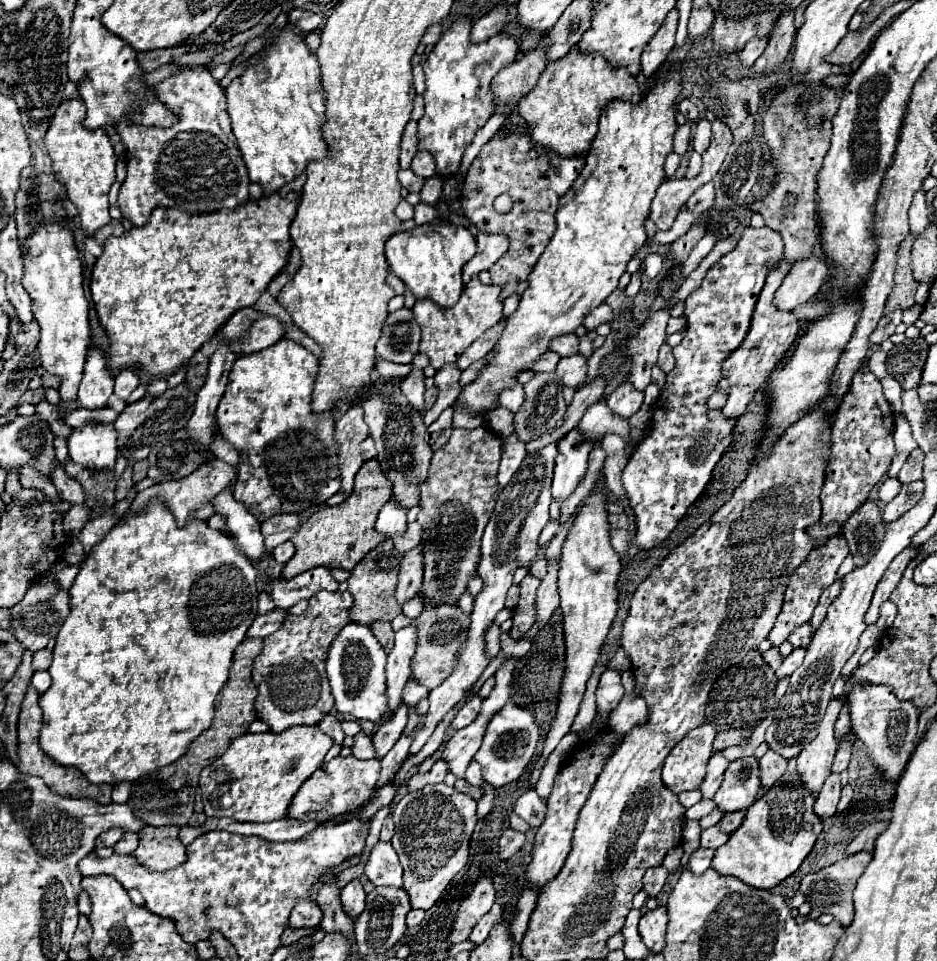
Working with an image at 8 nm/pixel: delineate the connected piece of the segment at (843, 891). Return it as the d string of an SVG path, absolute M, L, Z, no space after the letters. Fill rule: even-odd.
M856 853L856 855L850 855L846 859L840 859L816 873L810 873L810 875L804 875L804 879L800 881L800 887L798 891L806 895L806 903L812 905L814 911L818 913L830 913L834 915L834 919L842 925L842 927L848 927L852 923L852 917L854 917L854 907L852 907L852 889L856 887L856 881L858 877L864 873L864 869L868 867L872 859L872 853Z

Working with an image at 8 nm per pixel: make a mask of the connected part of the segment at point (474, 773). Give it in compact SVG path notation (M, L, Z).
M470 761L470 765L468 765L468 769L466 769L466 781L468 783L472 783L472 785L478 785L480 787L480 783L482 783L482 773L480 773L480 763L478 761Z

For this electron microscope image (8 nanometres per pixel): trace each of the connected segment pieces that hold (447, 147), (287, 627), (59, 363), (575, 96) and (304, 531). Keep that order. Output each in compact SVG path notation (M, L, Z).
M458 19L434 45L432 53L422 63L426 75L424 115L418 121L418 149L424 149L436 159L436 175L450 177L460 167L466 147L472 143L474 133L492 115L490 83L496 73L508 67L518 53L518 43L510 35L496 35L480 45L468 41L470 23Z
M318 591L310 597L310 605L302 615L288 615L284 625L264 639L262 653L252 665L252 681L258 689L256 713L268 723L270 731L282 733L296 725L318 725L320 717L334 707L324 673L324 653L336 629L350 623L350 605L352 595L348 591Z
M52 223L28 237L28 257L24 259L22 283L34 303L34 317L40 325L38 351L42 357L42 369L60 379L60 403L56 409L60 411L60 421L64 421L66 415L76 409L76 391L82 381L90 343L88 301L82 287L82 263L70 229L62 227L60 223Z
M572 47L566 57L550 63L544 69L544 73L540 75L534 89L518 101L518 113L524 119L524 123L528 125L528 129L530 129L528 135L534 143L540 143L542 147L546 147L562 157L582 157L584 153L588 153L588 145L590 145L592 137L596 135L598 117L600 117L602 109L614 99L622 99L622 101L636 105L640 101L640 89L638 89L636 79L626 69L612 69L608 63L604 63L604 57L600 57L596 53L582 55L576 47Z
M376 459L364 461L360 471L354 479L352 493L334 507L324 507L310 515L298 533L290 539L296 547L296 553L292 561L288 561L282 569L282 577L294 577L314 567L340 567L350 571L370 549L374 549L380 543L380 535L374 531L376 517L380 509L390 501L392 485L388 485L388 477L384 477L384 471L380 469Z

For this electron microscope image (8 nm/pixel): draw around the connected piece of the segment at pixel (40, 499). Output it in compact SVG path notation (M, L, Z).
M16 471L6 476L5 490L12 497L12 499L22 501L36 499L39 504L43 503L45 500L43 492L35 489L23 488L19 482L19 473L16 473Z

